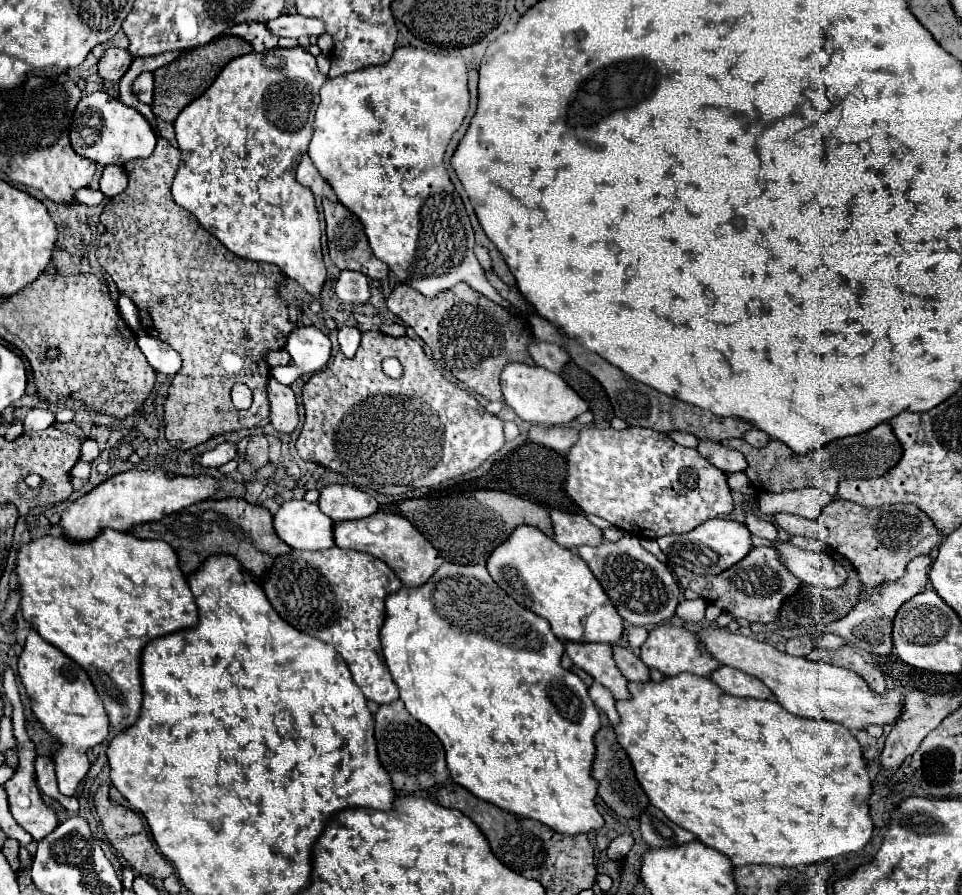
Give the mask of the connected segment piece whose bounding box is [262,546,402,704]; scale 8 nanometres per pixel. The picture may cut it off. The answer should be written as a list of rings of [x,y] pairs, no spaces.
[[[338,546],[320,552],[302,552],[302,550],[286,552],[274,560],[262,584],[272,608],[300,632],[306,632],[322,642],[332,644],[346,660],[352,678],[362,688],[364,696],[378,704],[388,704],[398,700],[398,686],[394,684],[388,666],[384,662],[378,632],[386,620],[386,596],[396,592],[400,586],[402,586],[400,578],[382,560],[364,552],[342,550]]]

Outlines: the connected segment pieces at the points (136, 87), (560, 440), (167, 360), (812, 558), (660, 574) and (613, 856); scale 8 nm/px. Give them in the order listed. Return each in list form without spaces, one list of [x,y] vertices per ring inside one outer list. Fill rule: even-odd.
[[[152,72],[140,74],[140,76],[132,82],[132,92],[134,92],[134,96],[136,96],[140,102],[150,104],[150,102],[152,102],[152,94],[154,94],[154,78],[152,78]]]
[[[532,426],[528,430],[528,438],[534,444],[548,446],[556,450],[558,454],[566,454],[578,440],[578,430],[574,428],[562,428],[562,426]]]
[[[140,334],[138,336],[138,346],[140,346],[146,360],[150,362],[150,366],[156,372],[174,376],[180,370],[182,358],[176,354],[176,350],[166,346],[166,342],[162,342],[162,340],[154,338],[154,336],[148,336],[148,334]]]
[[[790,542],[776,544],[776,548],[780,550],[780,556],[786,568],[794,570],[794,576],[798,576],[802,582],[810,586],[840,588],[848,580],[846,568],[838,564],[830,554],[800,550]]]
[[[624,532],[618,542],[604,542],[598,548],[582,546],[578,548],[578,554],[590,566],[592,574],[602,584],[618,614],[626,622],[650,628],[674,616],[680,598],[680,588],[668,566],[662,564],[654,554],[644,550],[640,538],[636,538],[634,534]]]
[[[618,836],[618,838],[614,838],[612,842],[610,842],[610,846],[608,846],[608,858],[610,860],[620,860],[620,858],[624,858],[628,852],[630,852],[630,848],[632,848],[632,844],[634,844],[634,838],[632,836]]]

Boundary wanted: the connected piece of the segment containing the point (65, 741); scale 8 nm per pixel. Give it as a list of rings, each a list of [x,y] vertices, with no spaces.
[[[36,630],[28,632],[24,652],[18,658],[18,674],[30,696],[34,716],[62,744],[52,758],[56,766],[60,794],[74,796],[80,780],[86,776],[90,768],[86,750],[104,742],[108,736],[108,714],[102,706],[102,700],[94,690],[86,670],[78,666],[74,660],[70,660],[56,646],[46,644],[46,640],[40,638]]]

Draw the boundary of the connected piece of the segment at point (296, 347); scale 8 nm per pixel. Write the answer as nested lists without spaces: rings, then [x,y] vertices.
[[[316,326],[296,328],[286,342],[286,350],[292,362],[302,370],[302,374],[318,372],[330,360],[330,340]]]

